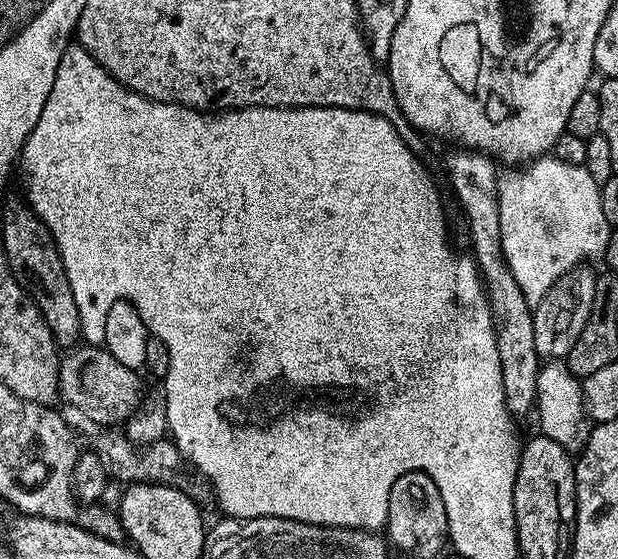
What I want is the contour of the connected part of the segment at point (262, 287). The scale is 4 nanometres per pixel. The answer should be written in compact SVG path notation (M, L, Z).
M72 43L72 44L70 44L70 46L69 46L69 47L68 47L68 48L66 48L66 50L65 50L65 51L64 51L64 55L63 55L63 56L62 56L62 58L61 58L61 59L60 59L60 67L59 67L59 68L58 68L58 70L57 70L57 71L56 71L56 83L52 83L52 91L51 91L51 92L50 92L50 94L49 94L49 95L48 95L48 103L44 103L44 111L40 111L40 119L36 119L36 127L35 127L35 128L34 128L34 130L33 130L33 131L32 131L32 135L28 135L28 139L27 139L27 140L26 140L26 142L25 142L25 143L24 143L24 147L23 147L23 148L22 148L22 155L21 155L21 158L20 158L20 173L21 173L21 169L22 169L22 185L23 185L23 187L24 187L24 188L26 188L26 193L25 193L25 192L24 192L24 200L25 200L25 202L26 202L26 204L27 204L27 205L29 205L29 206L30 206L30 208L31 208L31 209L33 209L33 211L34 211L34 213L35 213L35 214L36 214L36 215L37 215L37 217L39 217L39 219L40 219L40 220L41 220L41 221L42 221L42 222L44 222L44 223L45 223L45 224L46 224L46 226L47 226L47 227L48 227L48 231L49 231L49 232L50 232L50 233L51 233L51 235L52 235L52 236L54 236L54 242L55 242L55 243L57 243L57 244L58 244L58 250L59 250L59 251L60 251L60 259L61 259L61 260L62 260L62 262L63 262L63 263L64 263L64 271L65 271L65 272L66 272L66 274L67 274L67 275L68 275L68 283L72 283L72 295L76 295L76 307L77 307L77 308L78 308L78 310L79 310L79 311L80 311L80 319L81 319L81 320L82 320L82 331L83 331L83 334L86 334L86 335L89 335L89 333L90 333L90 332L92 332L92 331L93 331L93 329L94 329L94 332L95 332L95 329L96 329L96 317L95 317L95 321L94 321L94 293L107 293L107 295L108 295L108 296L107 296L107 298L110 298L110 299L121 299L121 300L123 300L123 301L130 301L130 302L132 302L132 303L133 303L133 304L134 304L134 306L135 306L135 307L136 307L136 311L140 311L140 319L144 319L144 323L145 323L145 324L146 324L146 327L147 327L147 329L149 329L149 330L150 330L150 335L151 335L151 337L158 337L158 338L159 338L159 339L160 339L160 340L162 340L162 341L163 341L163 343L164 343L164 347L166 347L166 348L167 348L167 351L168 351L168 373L167 373L167 375L166 375L166 377L165 377L165 378L164 378L164 384L166 384L166 397L165 397L165 396L164 396L164 404L165 404L165 407L166 407L166 427L167 427L167 430L168 430L168 433L169 433L169 436L170 436L170 437L171 437L171 438L172 438L172 440L173 440L173 441L174 441L174 442L175 442L175 443L176 443L176 447L177 447L177 448L178 448L178 450L180 450L180 452L182 452L182 460L183 460L183 461L185 461L185 462L187 462L187 463L189 463L189 464L190 464L190 465L191 465L191 466L193 466L193 468L194 468L194 465L195 465L195 467L196 467L196 468L198 468L198 469L199 469L199 471L198 471L198 470L197 470L197 472L198 472L198 473L199 473L199 474L201 474L201 476L202 476L202 477L203 477L203 478L205 478L205 477L204 477L204 476L206 476L206 477L207 477L207 479L208 479L208 480L210 480L210 485L211 485L211 487L212 487L212 488L214 488L214 493L215 493L215 495L216 495L216 496L218 496L218 505L219 505L219 507L220 507L220 508L222 508L222 509L223 509L223 510L222 510L222 511L221 511L221 512L222 512L222 513L223 513L223 514L225 514L225 516L228 516L228 517L240 517L240 518L243 518L243 519L245 519L245 518L248 518L248 517L287 517L287 518L288 518L288 519L292 519L292 520L293 520L293 521L299 521L299 522L300 522L300 523L308 523L308 524L309 524L309 525L327 525L327 526L328 526L328 527L329 527L329 529L365 529L365 530L367 530L367 531L378 531L378 530L381 530L381 529L382 529L382 528L383 528L383 526L385 526L385 523L386 523L386 516L387 516L387 515L388 515L388 495L389 495L389 494L390 494L390 485L391 485L391 484L392 484L392 483L396 483L396 479L400 479L400 475L404 475L404 474L405 474L405 473L412 473L412 472L415 472L415 471L417 471L417 472L419 472L419 473L426 473L426 474L427 474L427 475L429 475L429 477L430 477L430 478L431 478L431 479L432 479L432 483L436 483L436 487L440 487L440 499L444 499L444 511L445 511L445 512L446 512L446 514L447 514L447 515L448 515L448 530L449 530L449 529L450 529L450 528L452 528L452 526L453 526L453 525L462 525L462 517L478 517L478 513L462 513L462 509L478 509L478 493L482 493L482 489L486 489L486 493L490 493L490 497L494 497L494 501L498 501L498 513L502 513L502 509L514 509L514 474L515 474L515 473L517 473L517 472L518 472L518 459L519 459L519 456L520 456L520 441L517 441L517 439L516 439L516 438L514 438L514 429L513 429L513 427L512 427L512 426L510 426L510 424L512 424L512 418L511 418L511 415L510 415L510 412L508 412L508 411L507 411L507 409L506 409L506 399L505 399L505 397L504 397L504 387L503 387L503 386L502 386L502 376L501 376L501 375L500 375L500 351L499 351L499 350L498 350L498 334L497 334L497 333L495 333L495 331L494 331L494 315L493 315L493 313L491 313L491 311L490 311L490 299L489 299L489 297L487 297L487 296L486 296L486 290L485 290L485 288L484 288L484 282L483 282L483 280L482 280L482 278L481 278L481 276L480 276L480 274L479 274L479 271L478 271L478 267L477 267L477 264L476 264L476 262L475 262L475 260L474 260L474 258L473 258L473 256L471 256L471 254L470 254L470 253L469 253L469 252L466 252L466 253L462 253L462 254L458 254L458 253L457 253L457 251L456 251L456 250L454 250L454 249L453 249L453 247L452 247L452 246L450 246L450 233L449 233L449 231L448 231L448 230L446 230L446 209L445 209L445 207L444 207L444 206L442 206L442 193L441 193L441 191L440 191L440 190L438 190L438 185L437 185L437 183L436 183L436 182L434 182L434 177L433 177L433 175L432 175L432 174L430 174L430 173L429 173L429 171L428 171L428 170L426 170L426 165L425 165L425 163L424 163L424 162L426 162L426 161L425 161L425 160L423 160L423 158L422 158L422 157L421 157L421 156L418 156L418 155L416 155L416 154L413 154L413 153L412 153L412 151L411 151L411 150L410 150L410 149L409 149L409 147L407 147L407 146L406 146L406 145L405 145L405 143L404 143L404 140L403 140L403 139L402 139L402 138L401 138L401 136L400 136L400 134L398 134L398 133L397 133L397 131L396 131L396 127L395 127L395 126L394 126L394 125L393 125L393 124L392 124L392 123L388 123L388 119L384 119L384 118L383 118L383 117L381 117L381 116L380 116L380 115L372 115L372 114L371 114L371 113L365 113L365 112L364 112L364 111L360 111L360 110L359 110L359 109L337 109L337 108L336 108L336 107L312 107L312 106L311 106L311 105L308 105L308 106L305 106L305 107L279 107L279 108L276 108L276 109L267 109L267 108L266 108L266 106L264 106L264 105L256 105L256 106L254 106L254 108L252 108L252 109L232 109L232 110L229 110L229 111L218 111L218 112L215 112L215 113L213 113L213 112L210 112L210 111L203 111L203 110L201 110L201 109L189 109L189 108L188 108L188 107L184 107L184 106L183 106L183 105L174 105L174 104L172 104L172 102L171 102L171 101L153 101L153 100L152 100L152 99L151 99L151 97L145 97L145 96L144 96L144 95L140 95L140 94L139 94L139 93L137 93L137 92L136 92L136 91L132 91L132 90L131 90L131 89L129 89L129 88L128 88L128 87L124 87L124 86L123 86L123 85L122 85L122 84L120 84L120 82L118 82L118 81L117 81L117 79L116 79L116 78L114 78L114 77L113 77L113 76L112 76L112 75L111 75L111 74L110 74L110 73L109 73L109 72L108 72L108 71L104 71L104 67L100 67L100 66L99 66L99 65L98 65L98 64L97 64L97 63L96 63L96 59L92 59L92 55L88 55L88 51L87 51L87 50L86 50L86 49L83 49L83 48L82 48L82 46L81 46L81 45L79 45L79 44L77 44L77 43Z

